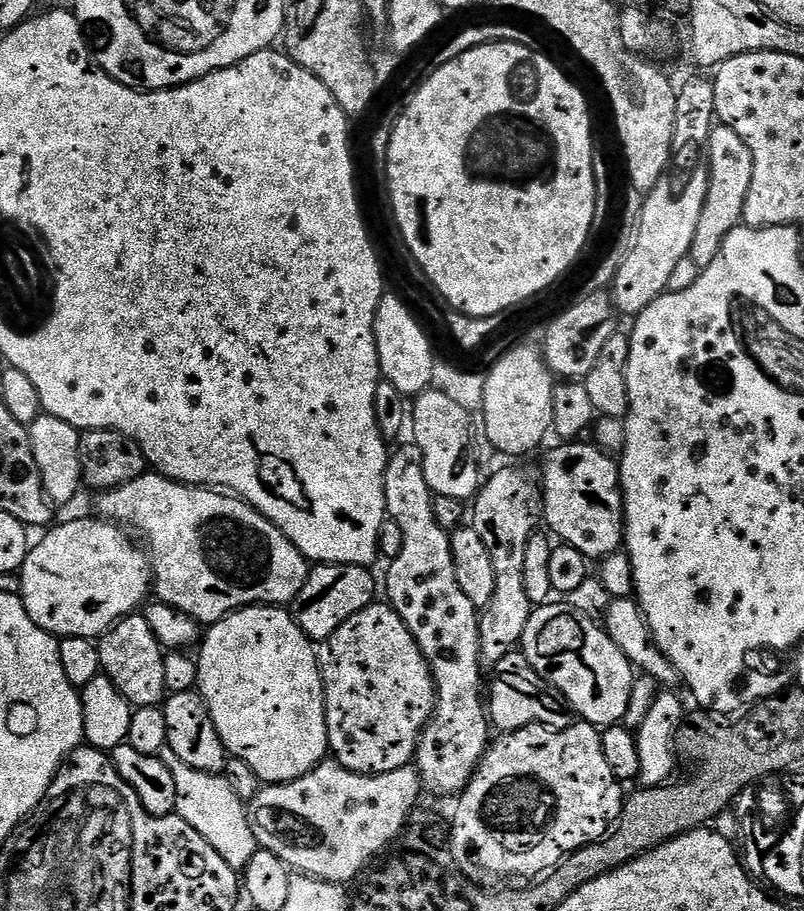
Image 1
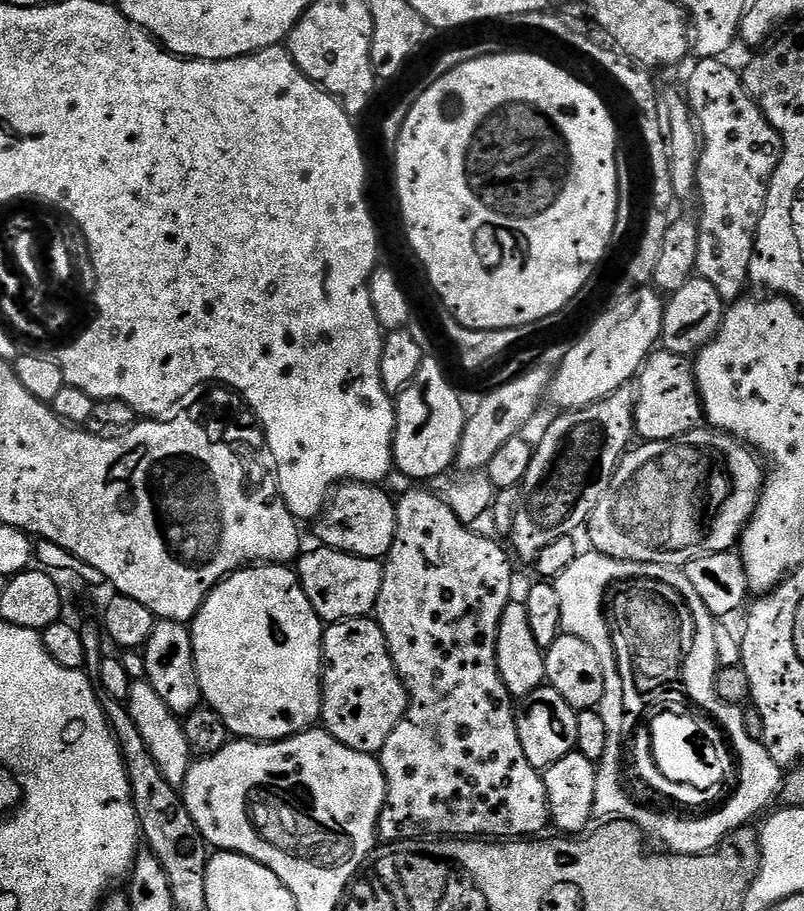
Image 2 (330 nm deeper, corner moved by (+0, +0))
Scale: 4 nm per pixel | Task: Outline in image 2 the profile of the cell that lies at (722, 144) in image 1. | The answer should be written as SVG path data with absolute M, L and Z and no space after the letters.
M706 58L705 60L697 59L696 69L688 76L688 92L686 91L686 99L689 108L692 110L692 115L696 121L698 129L698 159L696 162L696 192L700 196L700 216L698 215L698 227L700 233L698 234L698 256L696 258L695 275L706 279L714 289L718 290L718 294L724 302L732 302L741 295L743 288L749 287L748 271L750 270L750 254L754 250L754 238L756 237L756 230L762 210L766 206L766 194L768 193L768 183L774 174L774 170L780 161L780 135L773 130L770 122L766 118L766 114L760 109L760 105L754 102L754 98L750 98L750 94L746 90L741 73L736 72L728 64L723 64L725 61L720 58Z

